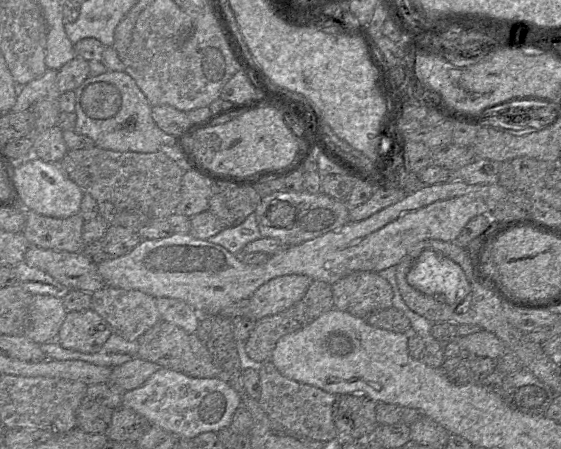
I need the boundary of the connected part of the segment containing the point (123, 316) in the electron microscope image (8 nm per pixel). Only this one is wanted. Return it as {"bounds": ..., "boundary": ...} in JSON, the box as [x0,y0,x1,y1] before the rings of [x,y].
{"bounds":[91,286,162,341],"boundary":[[[106,286],[92,294],[91,308],[128,341],[137,341],[162,320],[156,297],[139,290]]]}

